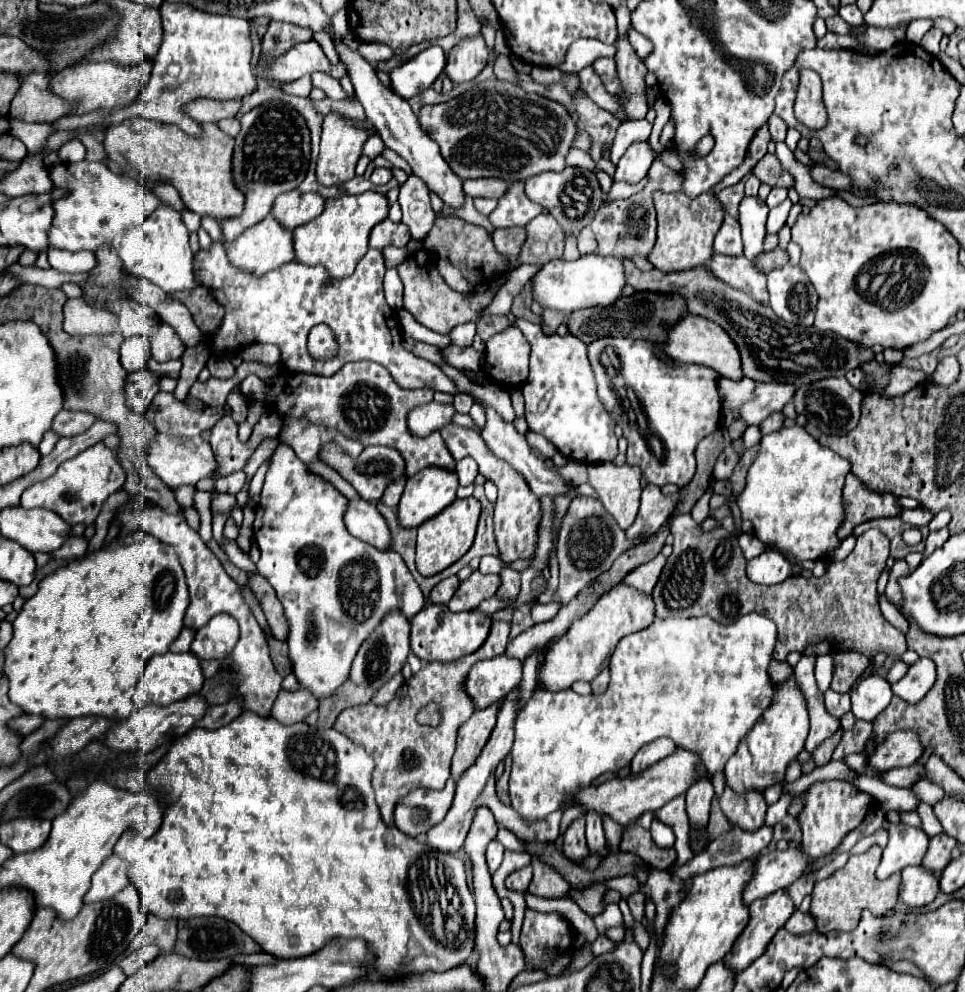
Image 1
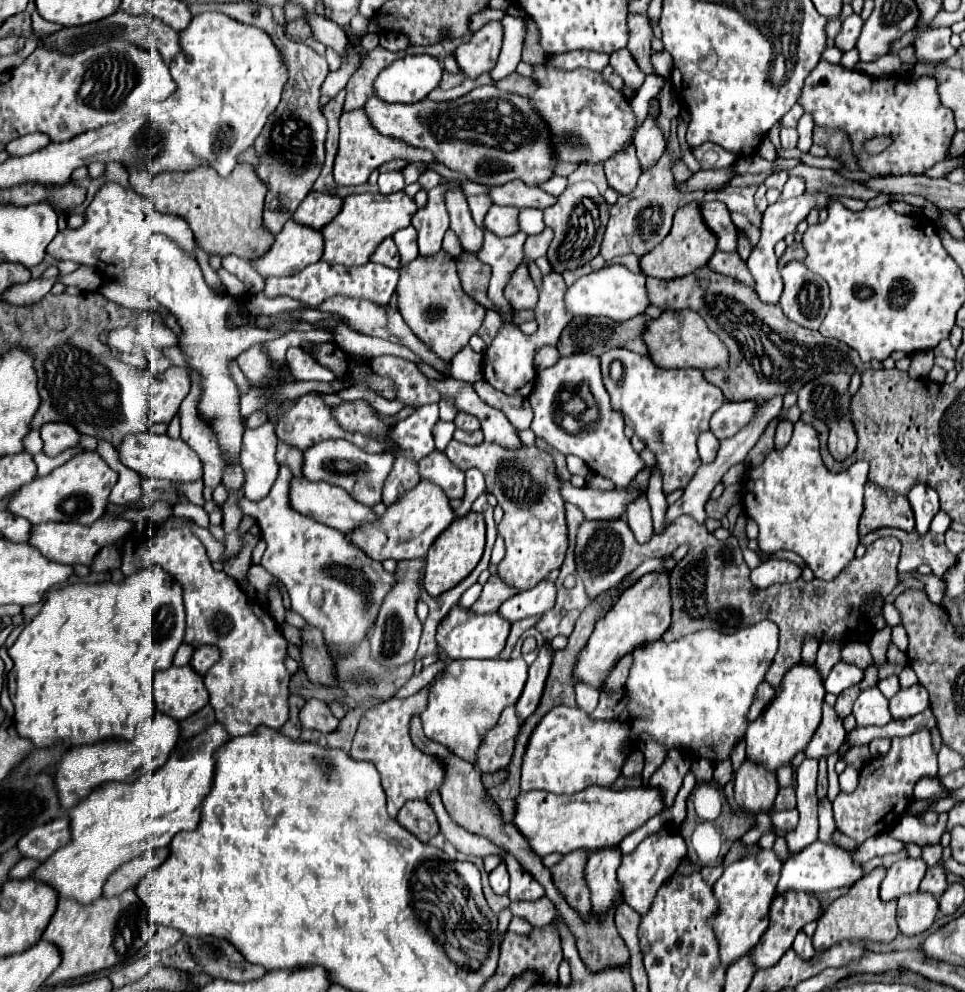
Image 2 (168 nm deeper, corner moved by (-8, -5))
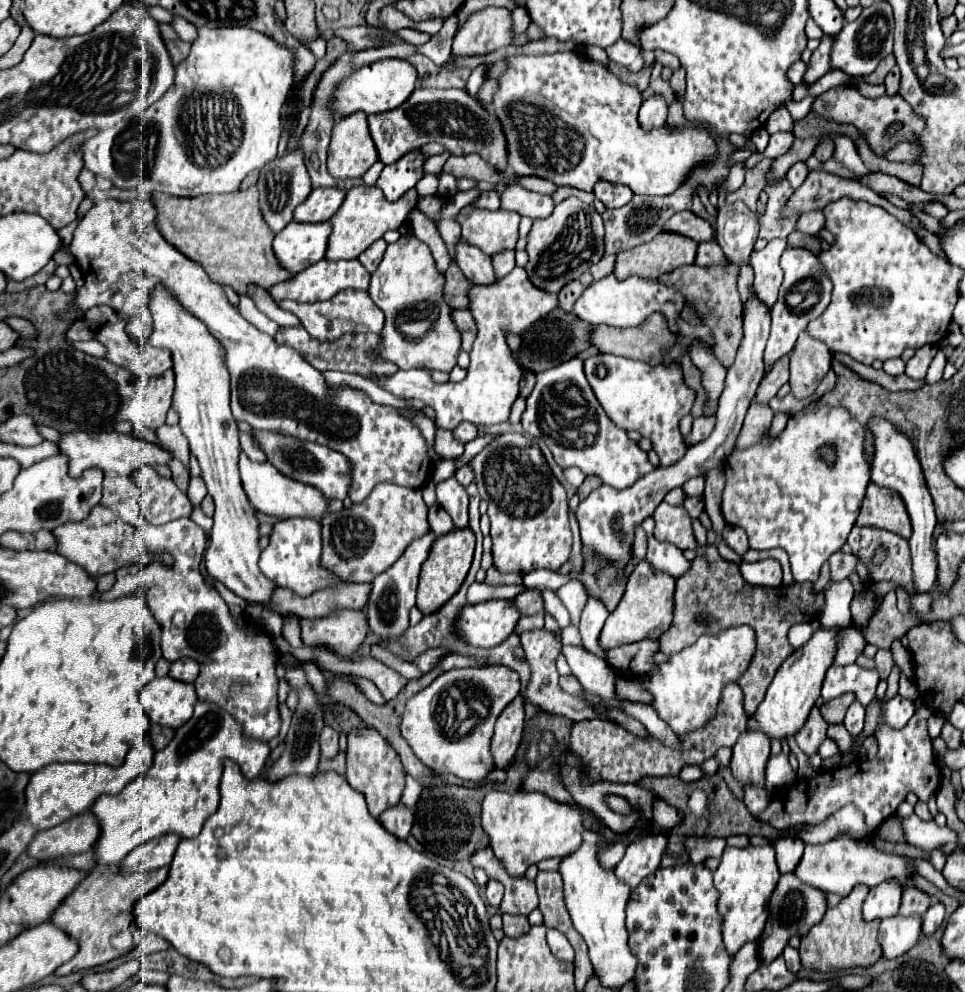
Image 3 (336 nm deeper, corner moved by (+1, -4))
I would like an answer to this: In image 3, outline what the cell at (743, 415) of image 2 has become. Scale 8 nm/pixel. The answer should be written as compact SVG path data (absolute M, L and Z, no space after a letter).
M700 416L700 418L696 418L696 420L692 422L690 434L684 436L684 444L686 444L686 446L694 446L694 444L702 442L704 438L708 438L708 436L712 434L714 424L716 424L716 418L714 418L714 416L710 416L710 418Z

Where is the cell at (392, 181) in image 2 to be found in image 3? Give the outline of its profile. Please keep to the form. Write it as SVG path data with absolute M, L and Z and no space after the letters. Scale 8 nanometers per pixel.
M410 150L408 154L404 154L404 158L396 160L390 166L384 166L376 186L390 202L394 202L406 190L412 190L420 182L420 178L424 176L424 162L426 156L420 150Z

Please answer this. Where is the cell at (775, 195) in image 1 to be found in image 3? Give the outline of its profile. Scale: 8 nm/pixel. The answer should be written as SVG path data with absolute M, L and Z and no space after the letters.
M796 162L792 168L790 168L790 172L788 172L788 182L792 184L792 188L798 188L798 186L802 186L802 182L804 182L804 178L808 176L808 166L806 166L806 162Z

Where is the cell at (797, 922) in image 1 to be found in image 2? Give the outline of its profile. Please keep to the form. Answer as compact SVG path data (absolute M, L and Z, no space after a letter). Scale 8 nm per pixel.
M799 931L795 941L793 941L793 949L797 951L797 955L801 959L811 959L815 955L815 949L813 949L813 943L811 943L811 937L805 935L805 931Z

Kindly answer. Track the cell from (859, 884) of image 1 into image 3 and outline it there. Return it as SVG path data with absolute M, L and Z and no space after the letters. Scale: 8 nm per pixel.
M854 886L854 890L840 900L838 906L828 908L822 922L816 924L800 942L800 958L802 968L806 970L818 970L822 974L846 970L846 968L868 968L872 966L882 954L878 946L878 924L880 922L864 922L862 920L862 904L868 894L868 886Z

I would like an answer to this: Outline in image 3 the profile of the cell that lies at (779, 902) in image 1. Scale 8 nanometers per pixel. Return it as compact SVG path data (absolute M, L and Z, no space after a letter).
M784 874L770 898L770 916L768 916L768 922L760 940L762 962L770 964L772 960L776 960L792 936L806 936L808 930L822 920L826 910L828 910L826 894L822 890L816 890L800 882L794 874Z

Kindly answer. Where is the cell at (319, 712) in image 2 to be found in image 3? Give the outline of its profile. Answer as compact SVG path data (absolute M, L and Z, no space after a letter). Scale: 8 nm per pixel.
M324 726L322 734L320 734L320 748L322 748L322 756L324 758L334 758L338 754L338 732L332 730L330 726Z

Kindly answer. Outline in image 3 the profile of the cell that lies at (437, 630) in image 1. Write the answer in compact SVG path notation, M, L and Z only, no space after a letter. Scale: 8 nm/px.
M490 600L466 606L458 620L458 636L480 648L492 648L504 642L522 618L512 600Z

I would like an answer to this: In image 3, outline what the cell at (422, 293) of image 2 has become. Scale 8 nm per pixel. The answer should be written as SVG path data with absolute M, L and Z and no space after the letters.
M402 236L388 246L368 288L370 298L386 316L384 334L380 334L380 350L374 352L378 358L394 362L400 370L426 368L450 372L456 366L460 354L460 332L452 322L450 306L442 300L442 288L444 276L436 270L430 248L424 242L414 236Z

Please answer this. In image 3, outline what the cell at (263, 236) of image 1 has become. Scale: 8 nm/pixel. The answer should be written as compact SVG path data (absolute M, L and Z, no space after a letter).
M290 222L282 232L274 238L274 254L280 264L296 274L298 270L306 270L308 266L320 262L328 248L328 238L332 226L324 224L300 224Z

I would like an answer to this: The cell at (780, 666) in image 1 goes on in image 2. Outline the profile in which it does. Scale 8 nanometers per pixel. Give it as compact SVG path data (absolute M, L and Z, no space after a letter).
M767 681L761 683L761 687L757 689L757 695L755 695L755 701L753 701L751 709L749 709L749 715L747 715L749 721L755 721L755 719L765 711L765 707L773 701L775 693L777 693L777 687L773 687L773 685L767 683Z

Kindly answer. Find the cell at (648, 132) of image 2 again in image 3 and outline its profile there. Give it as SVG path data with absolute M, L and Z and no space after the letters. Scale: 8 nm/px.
M654 94L648 100L644 100L644 104L640 108L640 124L642 124L644 130L664 126L666 116L668 116L668 104L666 104L664 96Z

